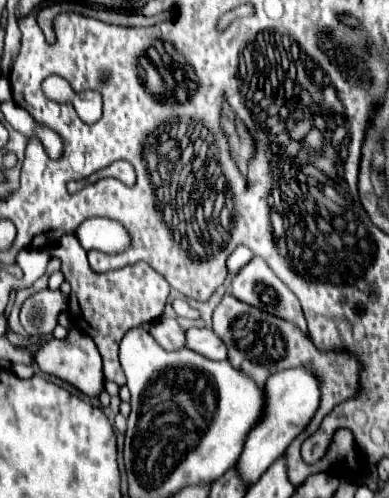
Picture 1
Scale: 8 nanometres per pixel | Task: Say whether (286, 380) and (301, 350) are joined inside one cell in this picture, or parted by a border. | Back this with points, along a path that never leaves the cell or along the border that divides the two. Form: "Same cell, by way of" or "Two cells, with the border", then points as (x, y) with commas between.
Two cells, with the border (263, 389), (267, 379), (272, 374), (282, 372), (282, 370), (302, 367), (310, 369), (310, 372), (315, 374), (320, 387), (320, 403), (303, 434)

